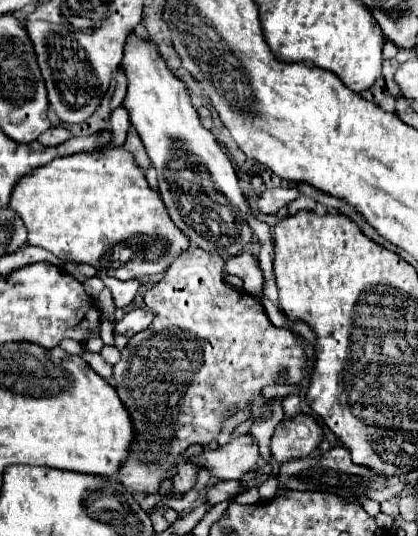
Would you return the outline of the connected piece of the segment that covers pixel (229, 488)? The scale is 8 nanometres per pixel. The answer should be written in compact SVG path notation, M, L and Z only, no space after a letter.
M218 481L216 485L206 489L206 503L218 505L222 501L228 501L240 493L240 481Z

